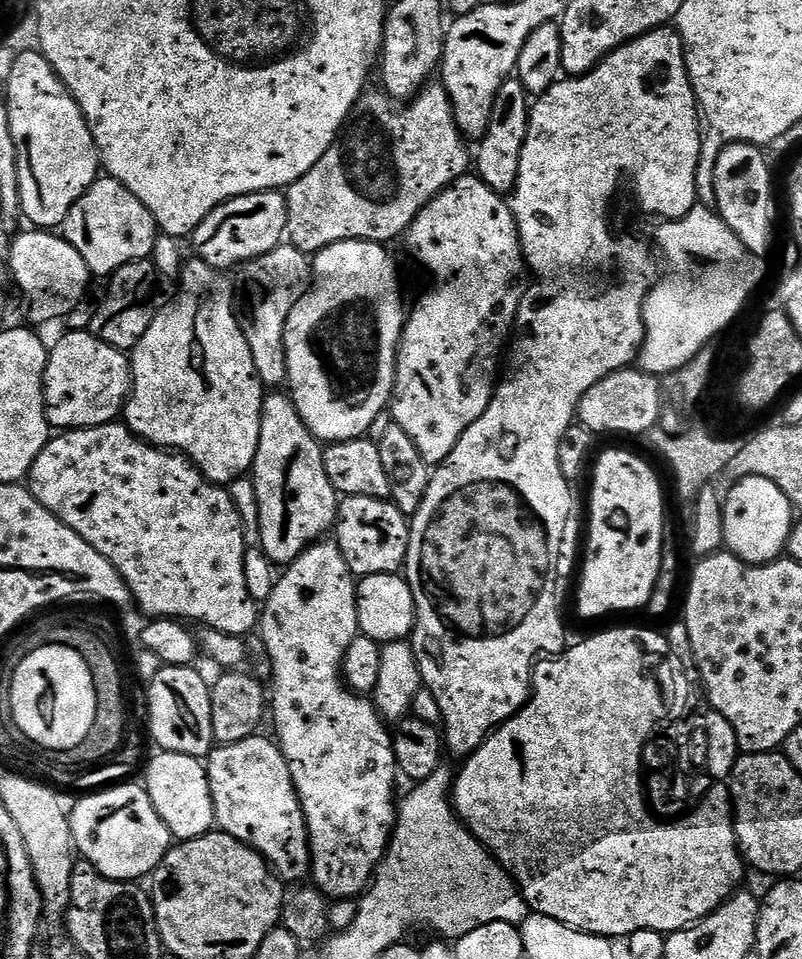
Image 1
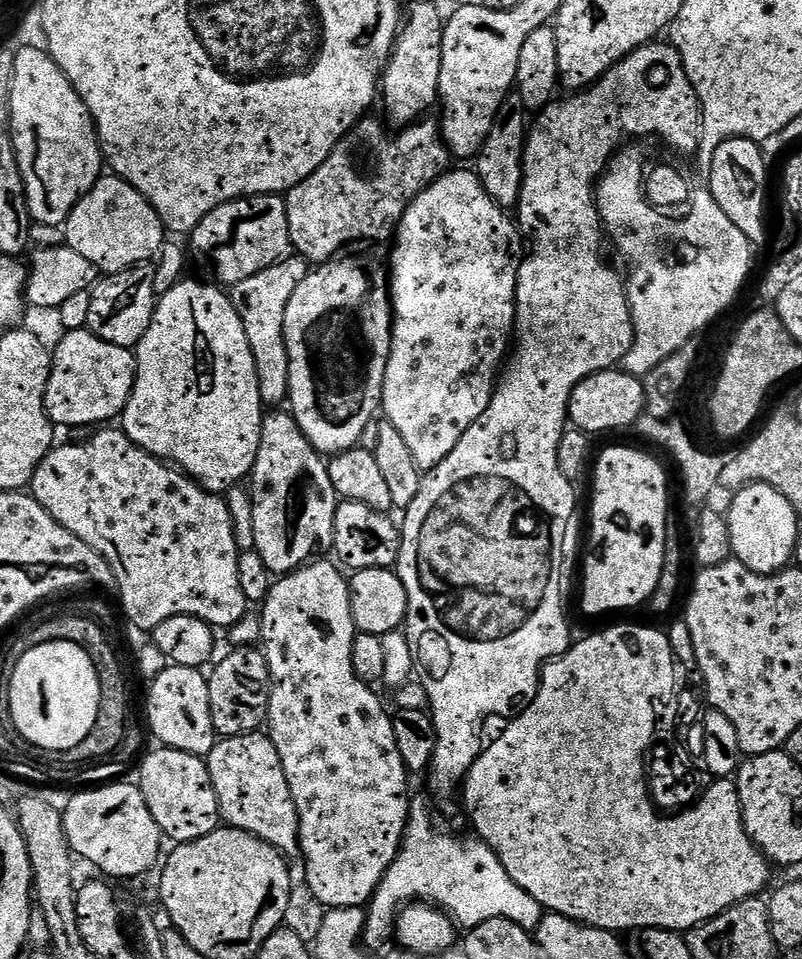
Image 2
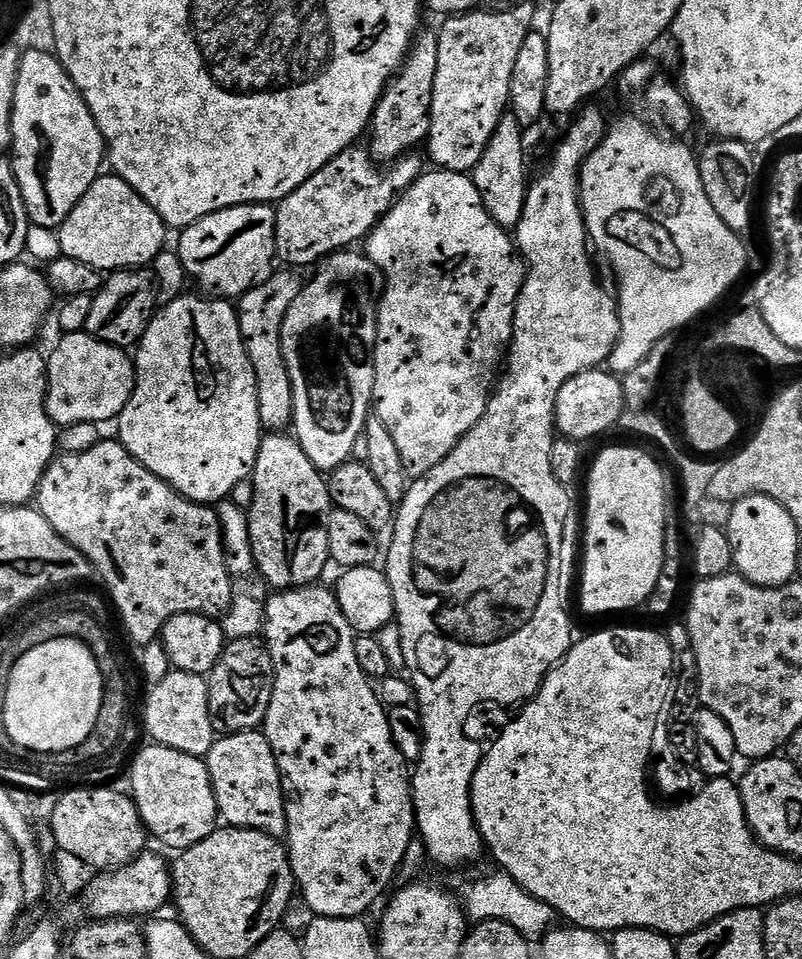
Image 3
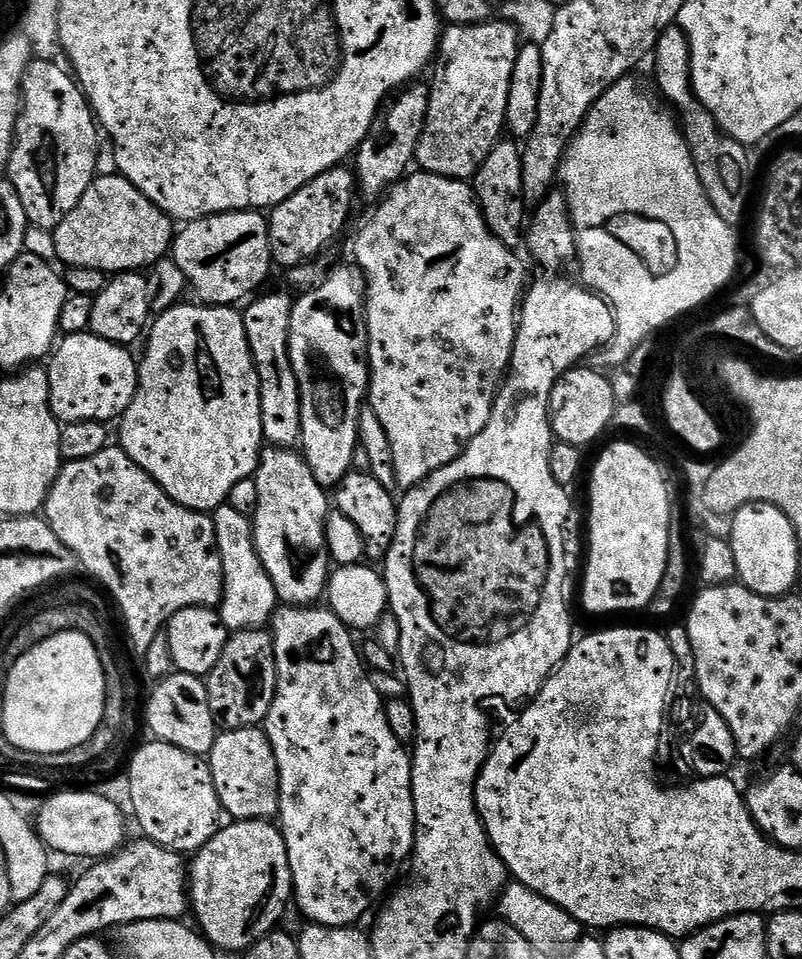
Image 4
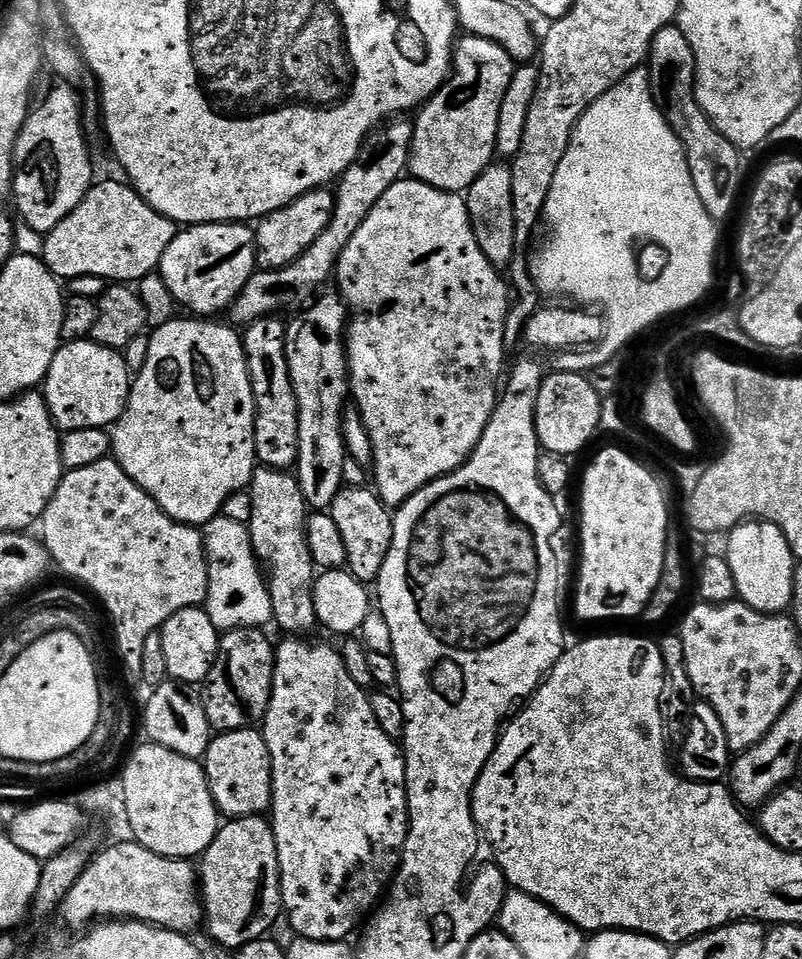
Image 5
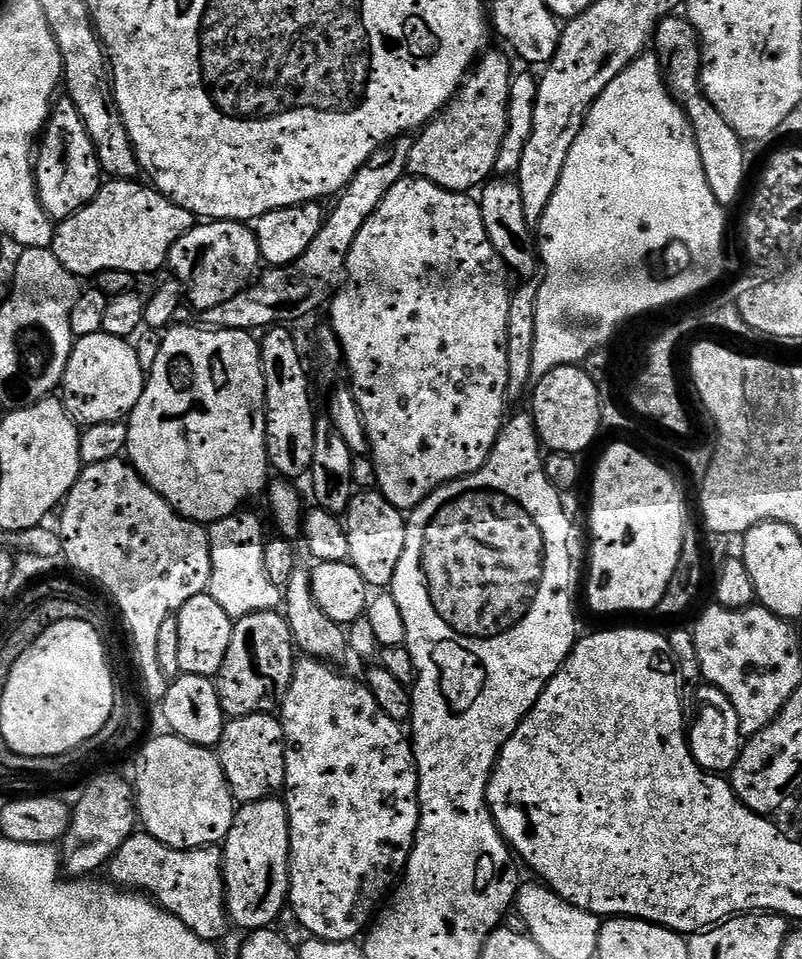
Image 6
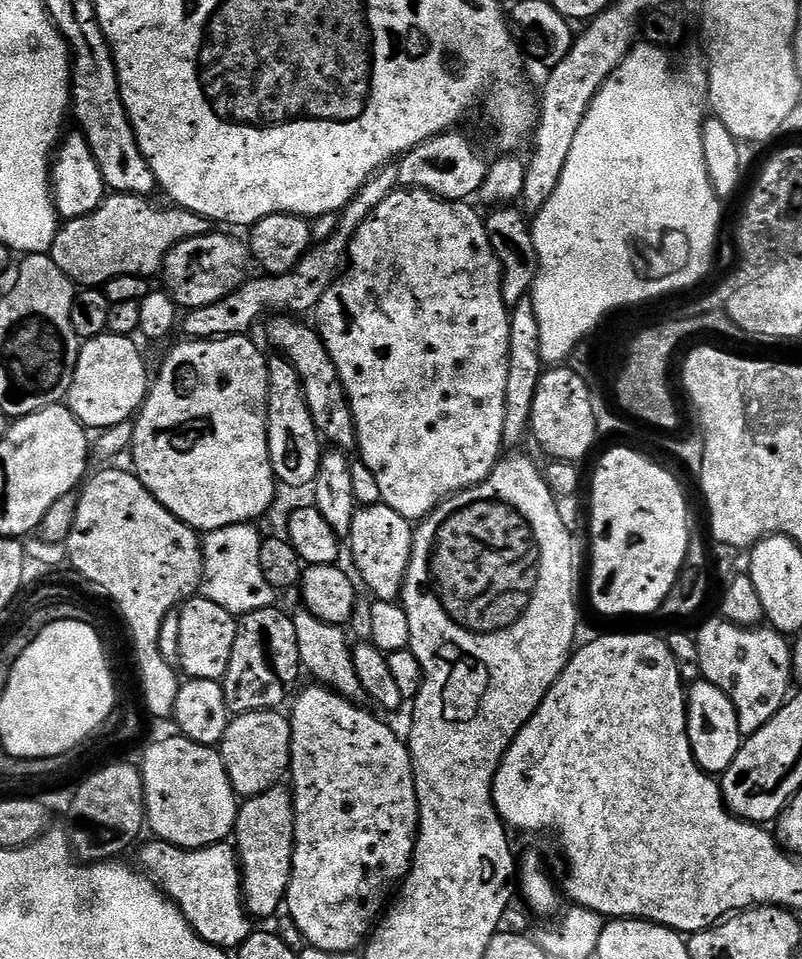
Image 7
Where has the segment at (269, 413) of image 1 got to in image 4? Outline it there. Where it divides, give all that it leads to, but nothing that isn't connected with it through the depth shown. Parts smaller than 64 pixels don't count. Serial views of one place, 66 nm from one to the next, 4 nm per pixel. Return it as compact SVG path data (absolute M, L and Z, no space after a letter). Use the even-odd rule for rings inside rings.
M265 447L259 458L254 485L256 484L256 506L252 513L253 548L263 569L268 574L278 602L287 607L309 607L325 595L327 578L332 560L325 542L325 520L330 511L330 498L313 476L303 457L291 449Z

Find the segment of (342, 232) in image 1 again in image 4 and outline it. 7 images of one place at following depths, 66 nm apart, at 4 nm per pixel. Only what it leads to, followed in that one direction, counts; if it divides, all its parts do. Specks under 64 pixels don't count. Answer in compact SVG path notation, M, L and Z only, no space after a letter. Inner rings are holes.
M337 166L314 178L302 190L290 194L286 202L271 209L268 216L268 233L272 247L272 259L281 269L298 265L319 257L320 252L344 227L352 216L352 203L358 197L358 181L347 167Z

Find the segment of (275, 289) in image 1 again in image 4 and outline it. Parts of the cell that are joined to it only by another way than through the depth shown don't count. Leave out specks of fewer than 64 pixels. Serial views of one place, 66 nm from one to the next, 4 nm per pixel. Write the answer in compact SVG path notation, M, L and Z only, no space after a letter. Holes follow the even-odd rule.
M272 292L269 296L264 295L257 295L247 305L249 308L243 309L242 312L246 338L252 351L252 361L260 383L264 442L265 445L274 448L292 450L300 444L300 431L302 430L300 387L298 378L294 374L294 366L290 362L290 350L288 349L290 318L294 300L284 292Z

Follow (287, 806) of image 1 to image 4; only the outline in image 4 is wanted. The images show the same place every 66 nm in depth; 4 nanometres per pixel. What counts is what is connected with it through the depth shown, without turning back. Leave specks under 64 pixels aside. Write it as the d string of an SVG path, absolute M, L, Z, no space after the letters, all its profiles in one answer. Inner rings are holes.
M236 727L240 728L234 729L233 732L221 731L216 737L212 751L206 756L221 809L227 815L229 812L233 821L271 821L282 808L280 764L276 761L276 749L263 727Z

